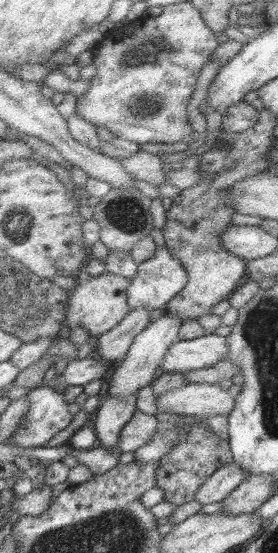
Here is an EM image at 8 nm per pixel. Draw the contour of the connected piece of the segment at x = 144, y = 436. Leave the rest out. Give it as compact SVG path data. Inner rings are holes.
M136 410L121 429L117 443L117 452L132 453L139 447L146 445L154 435L158 419L158 416L145 415Z

